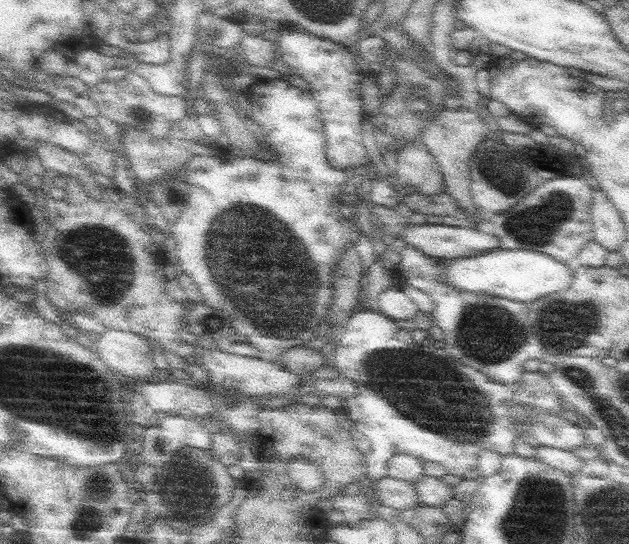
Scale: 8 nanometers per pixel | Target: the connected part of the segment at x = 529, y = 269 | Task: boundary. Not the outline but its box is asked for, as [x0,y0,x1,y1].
[442,248,573,305]

